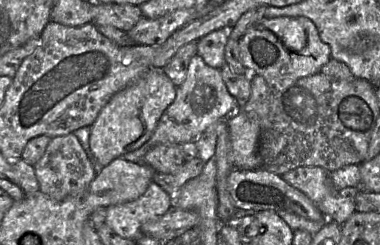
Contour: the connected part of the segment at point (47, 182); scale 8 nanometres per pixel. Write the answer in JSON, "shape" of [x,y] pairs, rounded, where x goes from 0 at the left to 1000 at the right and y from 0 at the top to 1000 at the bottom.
{"shape":[[[192,543],[137,559],[116,629],[87,678],[105,780],[147,820],[218,784],[253,718],[239,657]]]}

